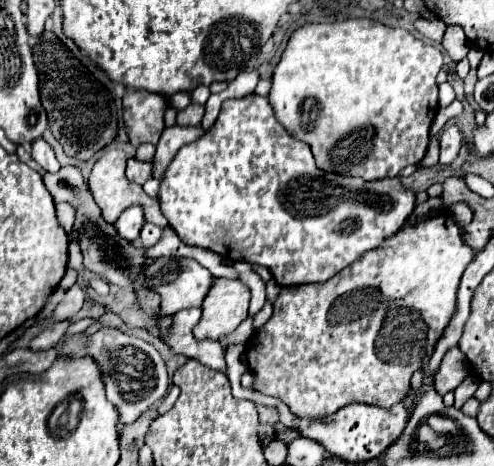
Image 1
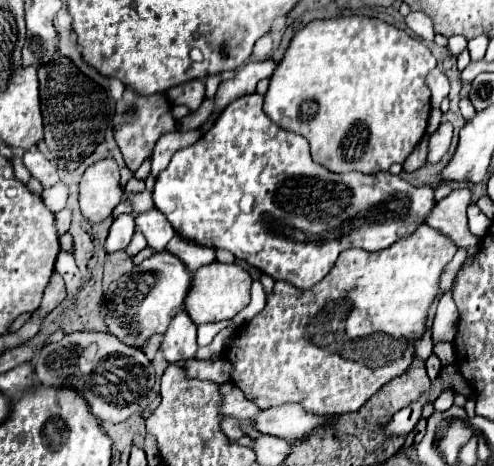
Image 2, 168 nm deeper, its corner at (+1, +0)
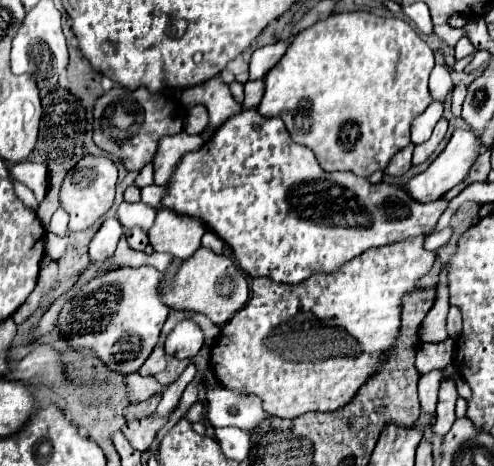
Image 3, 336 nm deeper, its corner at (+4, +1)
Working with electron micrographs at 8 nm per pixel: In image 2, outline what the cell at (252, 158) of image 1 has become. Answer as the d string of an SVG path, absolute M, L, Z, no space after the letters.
M254 93L254 95L246 95L242 99L236 99L234 103L230 103L218 117L218 121L212 125L210 131L206 131L202 135L202 139L186 149L180 149L174 153L170 165L158 175L156 179L156 187L154 187L154 205L166 215L166 219L172 223L174 231L194 243L206 245L206 247L214 247L214 249L226 249L230 251L236 259L246 261L248 265L260 269L262 273L270 275L274 281L288 281L298 289L310 289L316 283L320 283L330 269L334 267L338 255L346 249L358 247L364 251L380 251L390 247L392 243L396 243L398 239L414 233L426 219L426 215L430 215L430 207L434 207L436 199L434 199L434 189L432 187L414 187L410 183L406 183L404 179L400 179L398 175L392 173L376 173L376 175L362 175L358 171L350 171L350 173L332 173L326 171L322 165L314 163L310 159L310 151L308 151L308 141L302 135L296 135L292 131L286 131L282 127L278 127L264 111L262 111L262 95Z

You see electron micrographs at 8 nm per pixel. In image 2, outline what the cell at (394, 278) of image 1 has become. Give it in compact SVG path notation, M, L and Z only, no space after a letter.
M420 225L416 233L398 239L398 243L388 249L374 253L362 249L344 251L334 271L310 291L298 291L286 281L276 281L272 293L268 293L262 315L244 323L226 349L226 359L232 365L232 383L260 409L298 403L314 415L358 411L378 389L410 367L414 343L426 331L428 307L440 293L440 273L456 249L458 247L436 229Z

